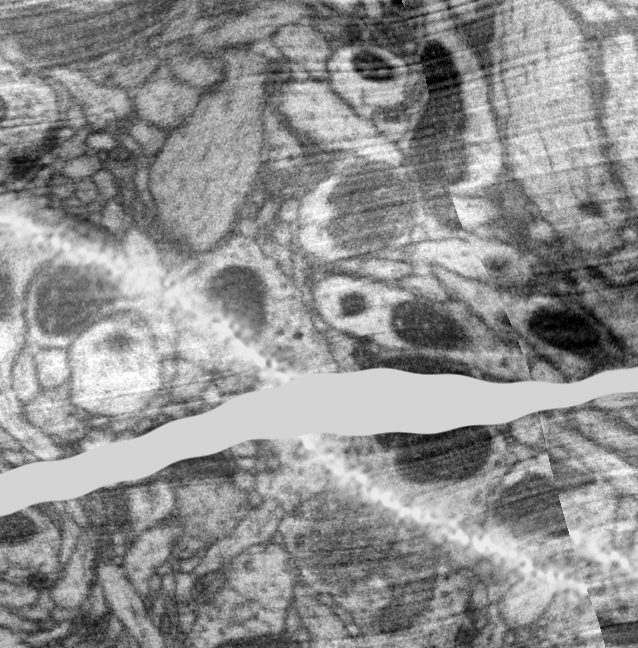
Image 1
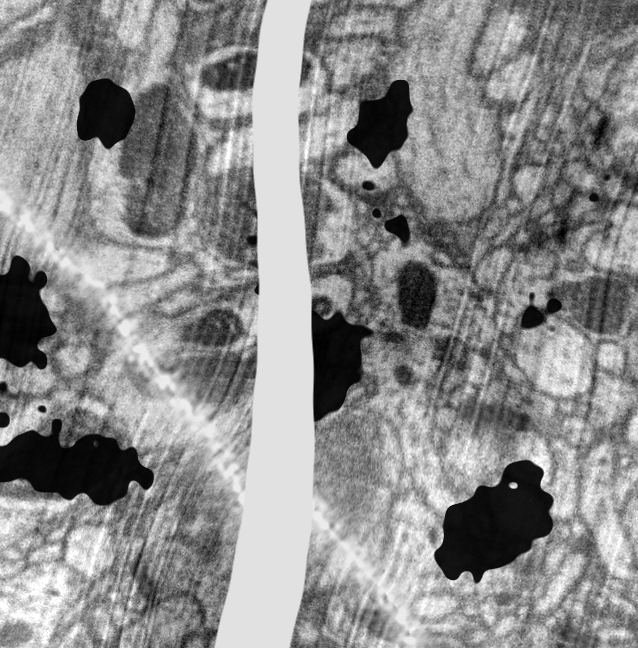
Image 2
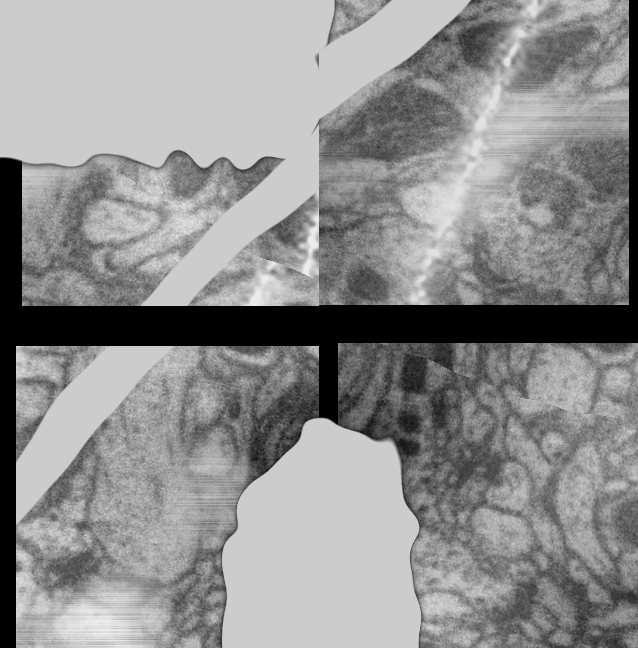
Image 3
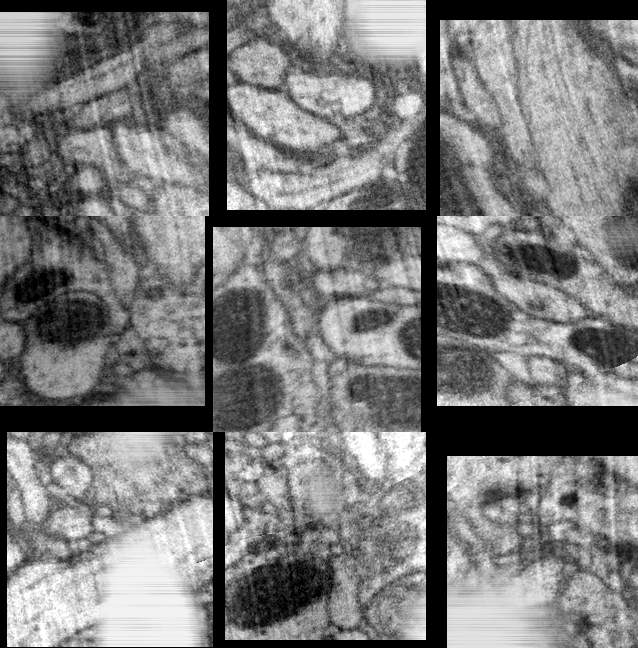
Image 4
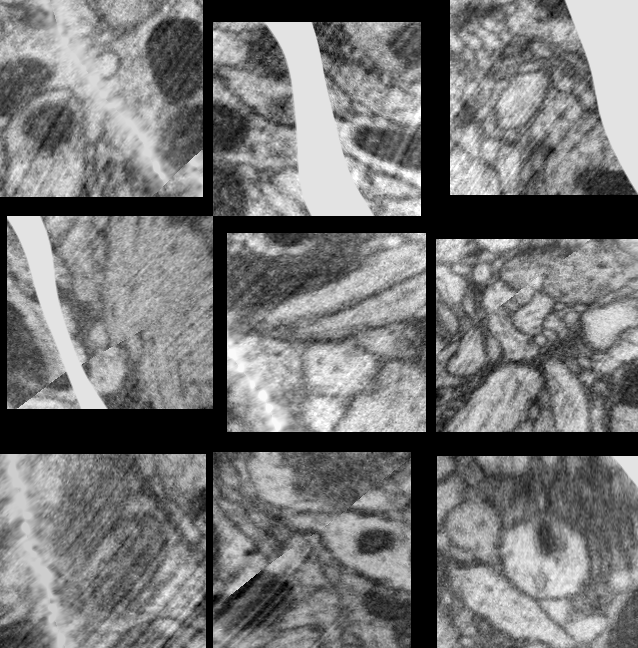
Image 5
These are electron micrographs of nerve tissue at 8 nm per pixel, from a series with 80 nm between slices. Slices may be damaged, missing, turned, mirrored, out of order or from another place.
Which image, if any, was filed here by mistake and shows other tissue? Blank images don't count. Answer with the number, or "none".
none

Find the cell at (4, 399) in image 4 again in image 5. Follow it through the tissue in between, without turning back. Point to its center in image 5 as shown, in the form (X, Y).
(456, 245)

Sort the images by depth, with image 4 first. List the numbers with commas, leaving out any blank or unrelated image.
4, 5, 1, 2, 3

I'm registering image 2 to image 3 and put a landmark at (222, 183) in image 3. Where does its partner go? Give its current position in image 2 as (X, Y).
(189, 224)

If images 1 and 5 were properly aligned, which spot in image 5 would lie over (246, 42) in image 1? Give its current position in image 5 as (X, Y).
(416, 305)

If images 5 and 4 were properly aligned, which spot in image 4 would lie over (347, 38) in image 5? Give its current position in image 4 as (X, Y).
(572, 241)

